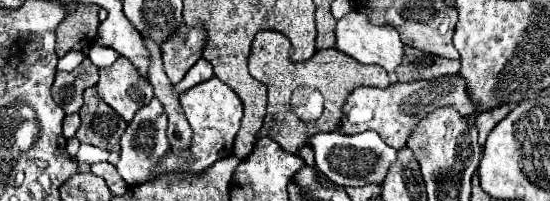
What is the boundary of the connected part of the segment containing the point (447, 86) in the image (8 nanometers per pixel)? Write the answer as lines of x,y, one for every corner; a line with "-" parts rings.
442,76
436,80
416,80
408,84
390,84
386,88
374,88
374,86
360,86
356,88
344,108
342,108
342,134
358,134
366,130
374,130
380,134
380,138
392,146
392,148
404,148
406,140
410,138
412,130
418,126
422,118
426,118
430,112
450,106
458,110
462,116
472,116
476,110
476,104
470,100
470,94
466,92
466,82
462,76

